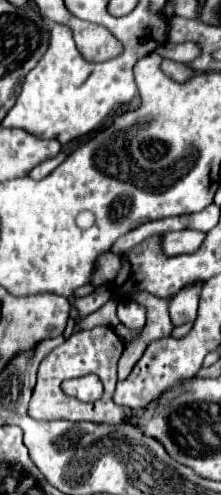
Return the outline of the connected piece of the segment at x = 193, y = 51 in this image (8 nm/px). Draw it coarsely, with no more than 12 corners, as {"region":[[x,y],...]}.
{"region":[[166,41],[156,53],[164,59],[190,63],[200,55],[196,43]]}

